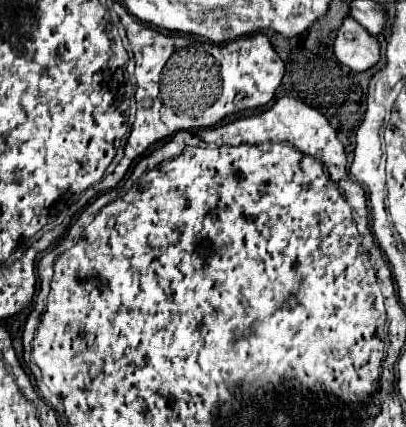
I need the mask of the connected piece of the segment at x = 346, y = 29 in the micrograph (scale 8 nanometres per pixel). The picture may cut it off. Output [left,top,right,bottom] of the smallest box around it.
[335,17,381,73]

